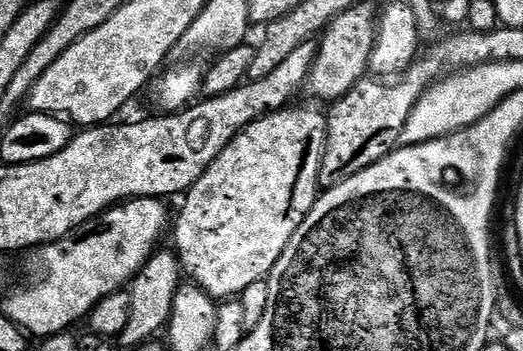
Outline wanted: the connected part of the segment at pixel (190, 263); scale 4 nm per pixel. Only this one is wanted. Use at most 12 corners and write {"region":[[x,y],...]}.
{"region":[[326,115],[247,125],[172,247],[214,301],[263,282],[318,199]]}

